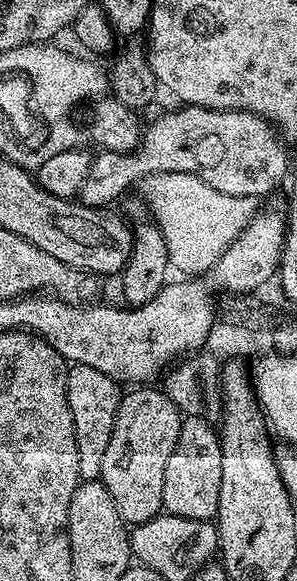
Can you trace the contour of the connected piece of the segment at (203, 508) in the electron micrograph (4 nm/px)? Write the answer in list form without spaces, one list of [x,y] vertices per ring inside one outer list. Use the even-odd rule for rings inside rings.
[[[185,416],[180,423],[178,441],[170,459],[166,459],[166,471],[162,479],[162,503],[164,513],[173,513],[182,519],[212,521],[218,511],[218,491],[222,487],[222,449],[220,434],[207,425],[204,417]]]

